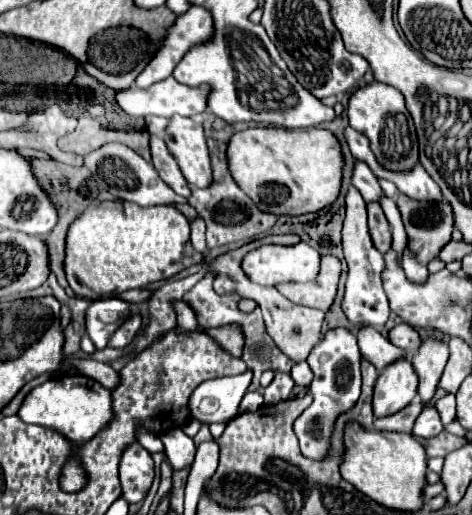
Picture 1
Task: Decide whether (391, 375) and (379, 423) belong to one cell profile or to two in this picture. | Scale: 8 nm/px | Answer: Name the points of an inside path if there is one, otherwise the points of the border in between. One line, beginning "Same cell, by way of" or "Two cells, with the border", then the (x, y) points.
Two cells, with the border (375, 417), (388, 417), (390, 414), (395, 414), (398, 410), (405, 409), (417, 397)

